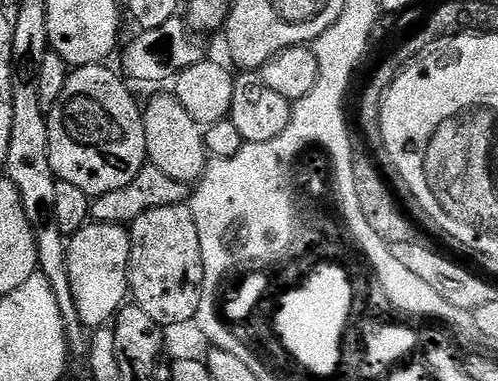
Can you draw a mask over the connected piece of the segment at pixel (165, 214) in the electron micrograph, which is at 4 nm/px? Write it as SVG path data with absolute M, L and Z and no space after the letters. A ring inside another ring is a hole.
M185 204L172 207L156 207L147 213L141 213L130 231L130 292L133 304L156 319L160 326L176 323L188 323L195 320L197 308L200 307L202 284L204 283L204 263L200 235L196 231L196 223L192 219L189 208Z

